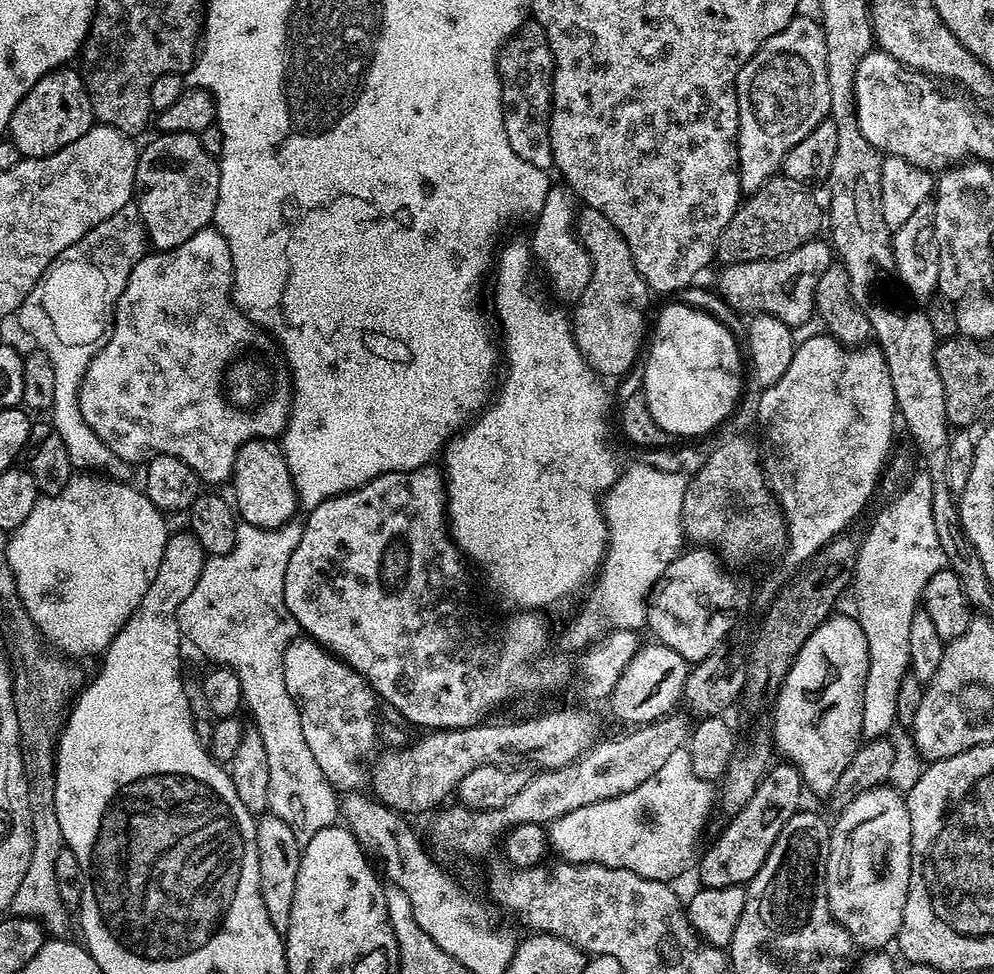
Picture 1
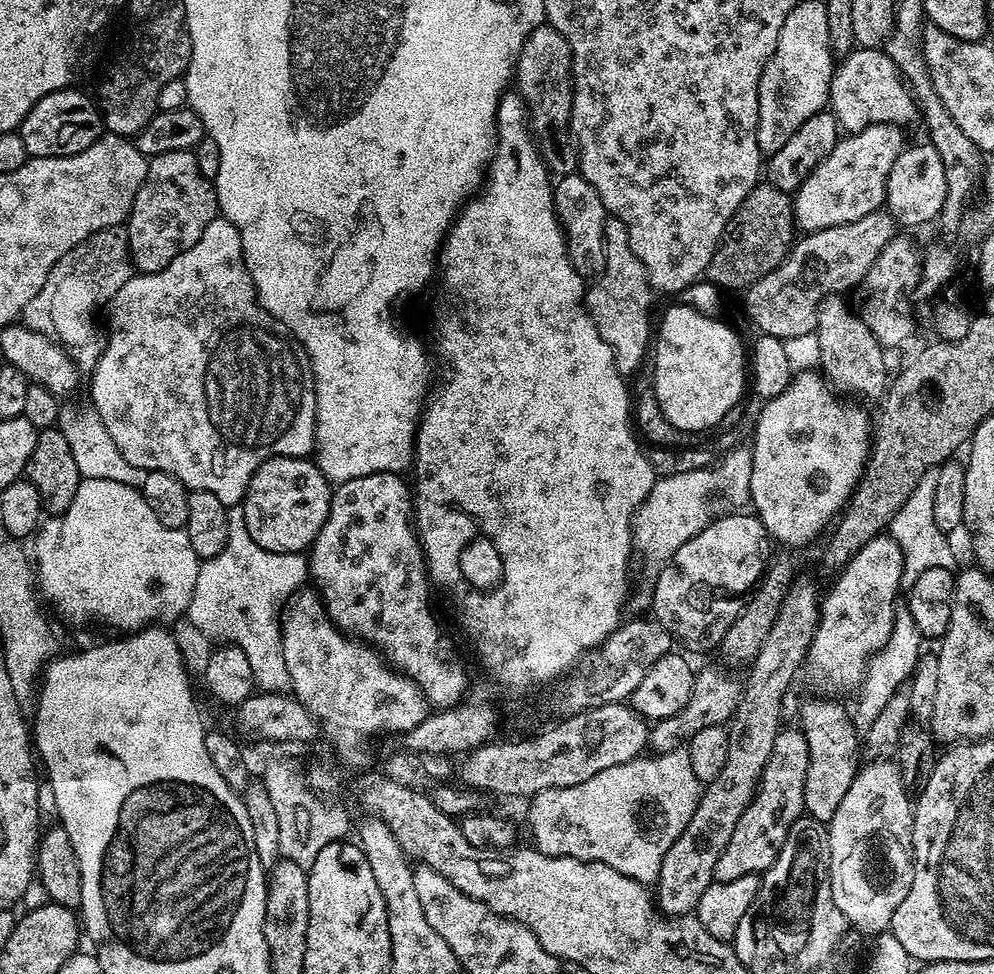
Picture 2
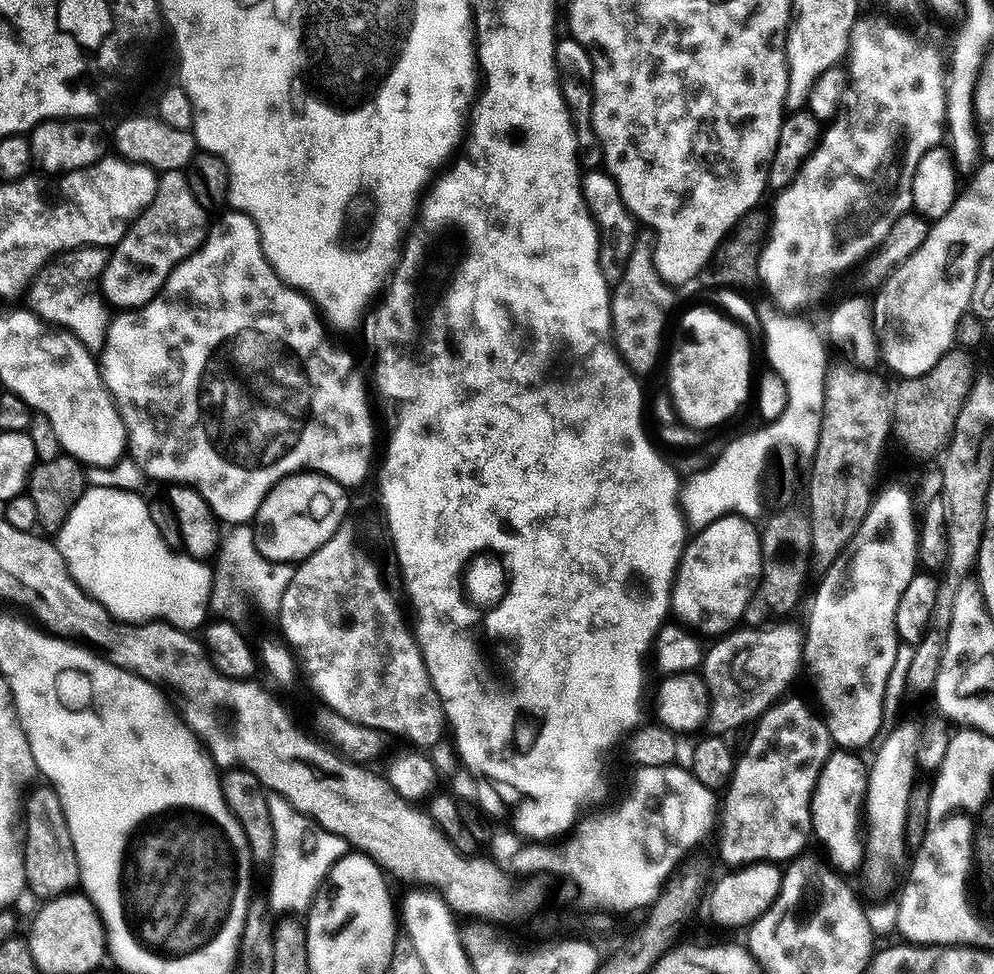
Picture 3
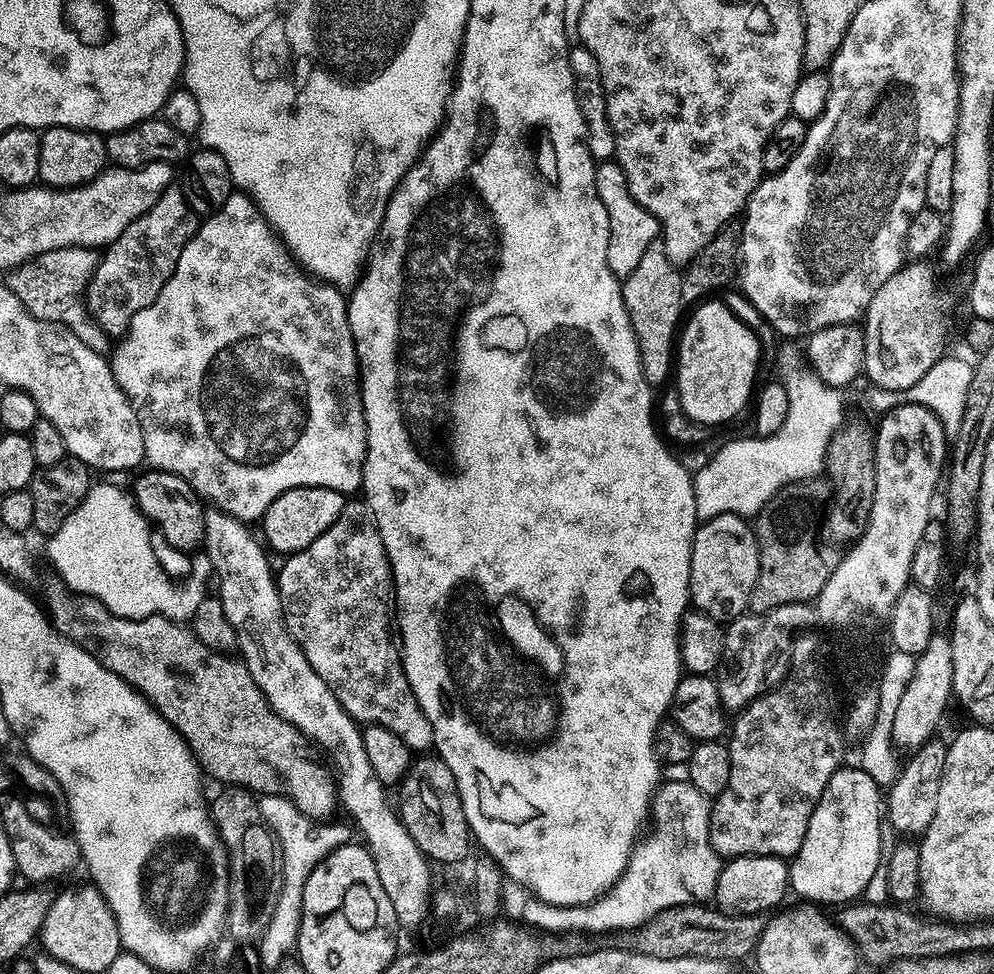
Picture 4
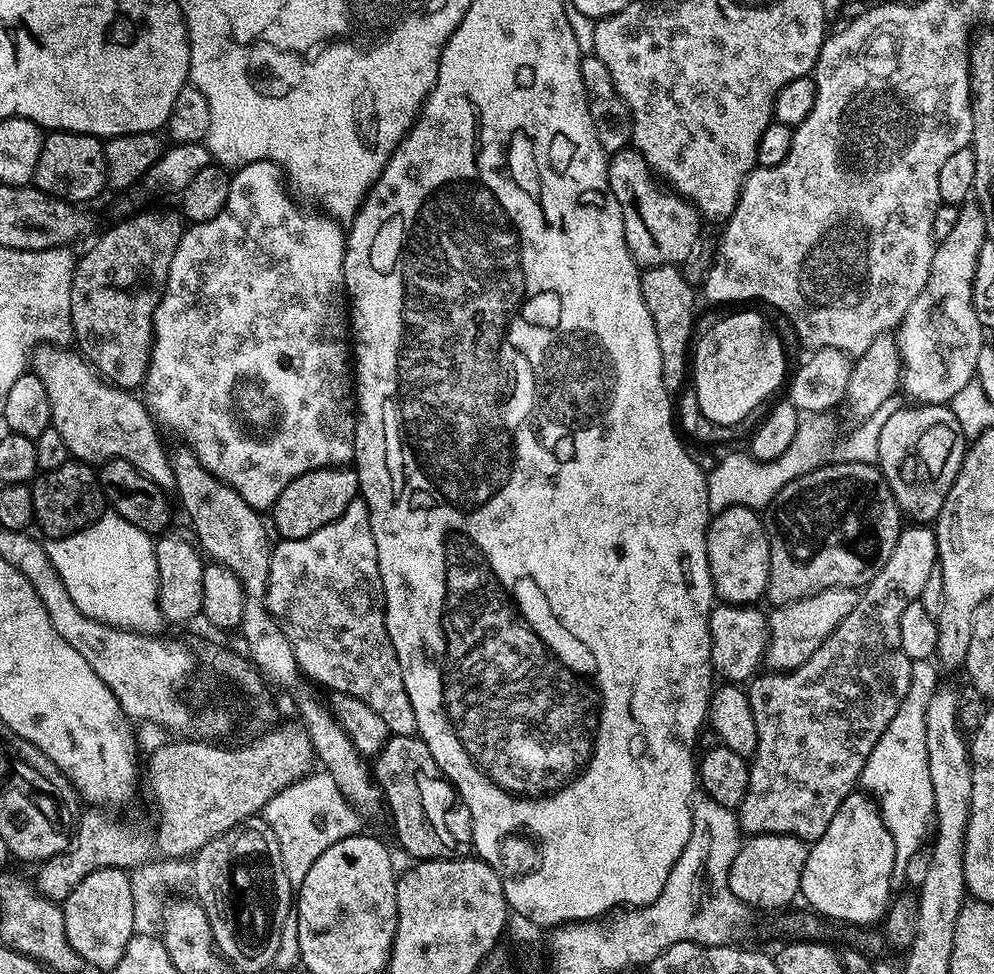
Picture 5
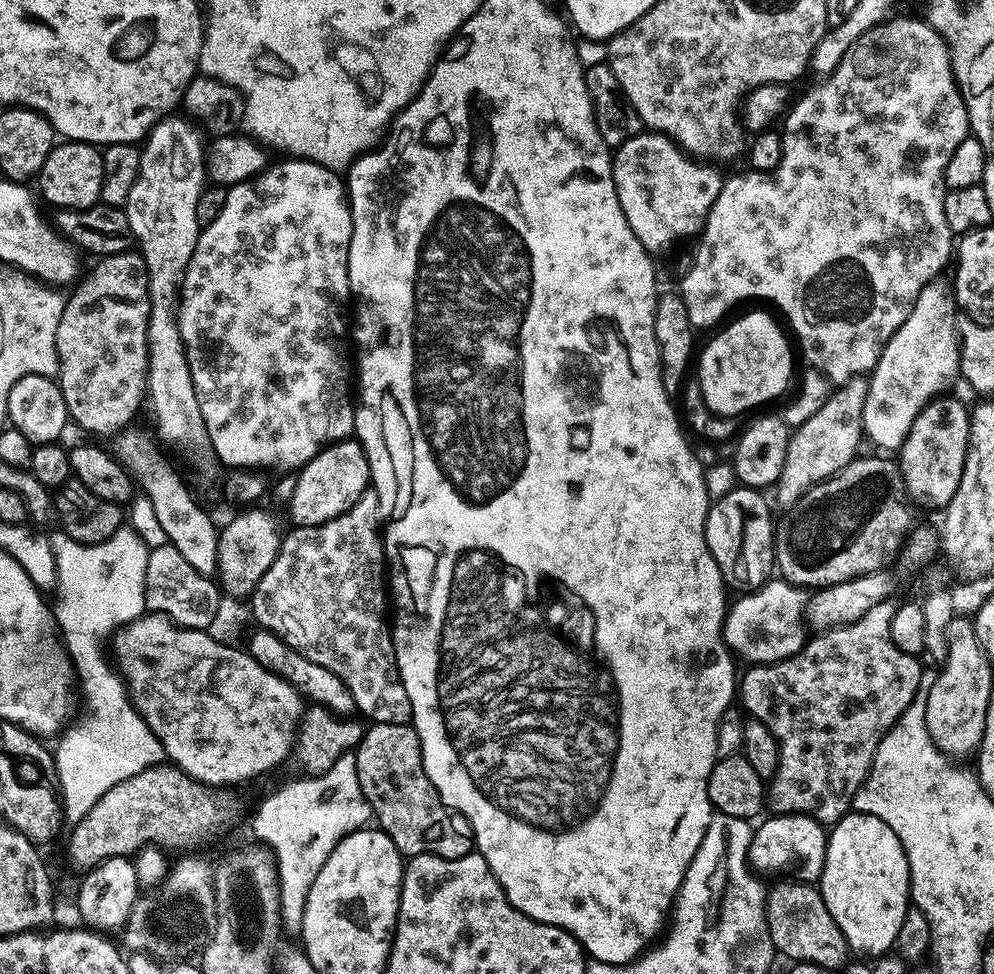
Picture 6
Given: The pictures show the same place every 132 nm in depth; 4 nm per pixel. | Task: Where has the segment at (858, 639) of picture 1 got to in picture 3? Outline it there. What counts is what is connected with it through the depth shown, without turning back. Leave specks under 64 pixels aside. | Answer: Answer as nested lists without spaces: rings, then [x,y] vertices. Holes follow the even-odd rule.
[[[852,750],[832,751],[826,758],[826,766],[822,766],[822,774],[818,774],[812,795],[812,831],[815,839],[824,843],[829,856],[827,859],[844,874],[849,874],[855,867],[857,869],[862,862],[860,835],[864,795],[868,793],[868,768],[865,761],[863,764],[856,756],[859,755]]]

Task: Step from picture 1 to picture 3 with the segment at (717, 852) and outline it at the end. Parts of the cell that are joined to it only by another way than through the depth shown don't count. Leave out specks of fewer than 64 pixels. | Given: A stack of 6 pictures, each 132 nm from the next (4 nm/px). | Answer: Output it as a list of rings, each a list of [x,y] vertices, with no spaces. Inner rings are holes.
[[[786,699],[772,704],[755,721],[752,729],[756,729],[753,730],[744,753],[739,753],[736,769],[723,793],[720,856],[728,866],[787,862],[807,849],[804,847],[808,844],[808,836],[810,840],[813,835],[812,795],[816,789],[818,774],[822,774],[822,766],[826,766],[826,758],[834,751],[834,745],[828,727],[815,711],[812,713],[798,701]]]

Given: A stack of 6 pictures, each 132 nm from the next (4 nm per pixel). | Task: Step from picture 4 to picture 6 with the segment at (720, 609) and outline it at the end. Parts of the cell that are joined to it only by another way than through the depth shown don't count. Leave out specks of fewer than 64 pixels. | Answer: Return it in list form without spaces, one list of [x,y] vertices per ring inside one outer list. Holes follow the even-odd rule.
[[[733,487],[731,492],[709,507],[704,523],[706,546],[725,585],[729,589],[737,588],[740,594],[755,592],[768,583],[774,572],[776,533],[772,512],[764,496],[767,495],[763,491],[754,488]]]

